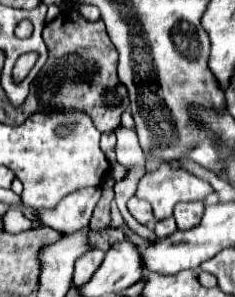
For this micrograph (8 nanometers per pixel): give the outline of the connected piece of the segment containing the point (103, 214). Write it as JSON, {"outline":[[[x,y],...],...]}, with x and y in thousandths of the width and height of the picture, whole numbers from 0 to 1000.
{"outline":[[[443,643],[409,704],[400,704],[400,724],[383,737],[383,785],[417,785],[417,778],[443,778],[460,771],[468,758],[468,677],[477,677],[477,643]]]}

